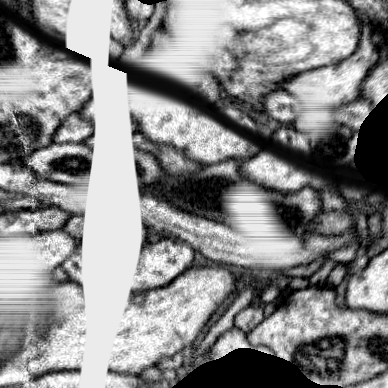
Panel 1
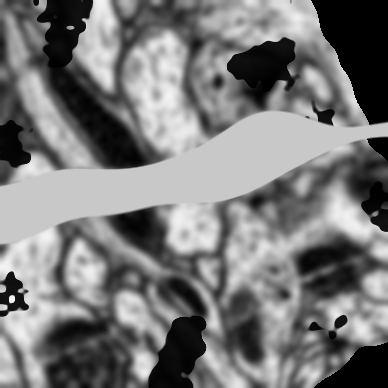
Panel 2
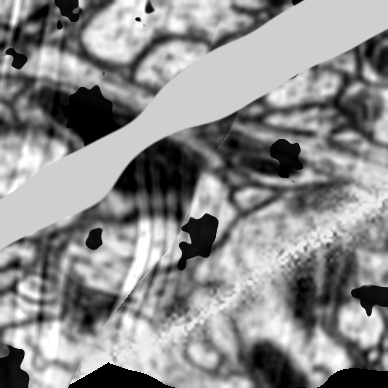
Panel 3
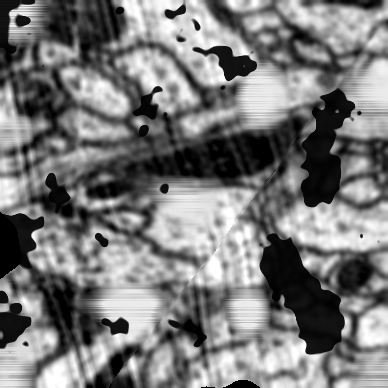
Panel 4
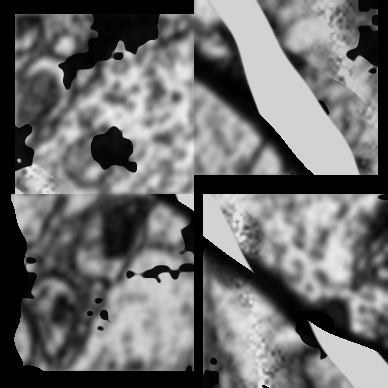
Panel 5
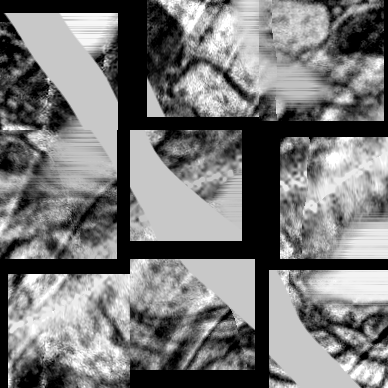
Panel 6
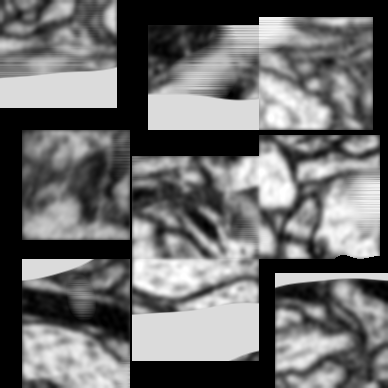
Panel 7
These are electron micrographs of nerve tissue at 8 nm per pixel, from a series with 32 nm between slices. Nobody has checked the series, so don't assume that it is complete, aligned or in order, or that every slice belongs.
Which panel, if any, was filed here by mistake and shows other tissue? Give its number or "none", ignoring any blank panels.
5

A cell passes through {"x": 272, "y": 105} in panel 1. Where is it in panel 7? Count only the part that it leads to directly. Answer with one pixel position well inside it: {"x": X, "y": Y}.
{"x": 365, "y": 142}

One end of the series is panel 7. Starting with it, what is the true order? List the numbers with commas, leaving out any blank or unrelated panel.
7, 6, 4, 3, 2, 1

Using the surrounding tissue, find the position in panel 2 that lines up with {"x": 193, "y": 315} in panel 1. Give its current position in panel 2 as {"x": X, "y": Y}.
{"x": 16, "y": 262}

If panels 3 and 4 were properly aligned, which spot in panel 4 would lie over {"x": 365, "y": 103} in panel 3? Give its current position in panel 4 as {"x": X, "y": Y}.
{"x": 34, "y": 97}

